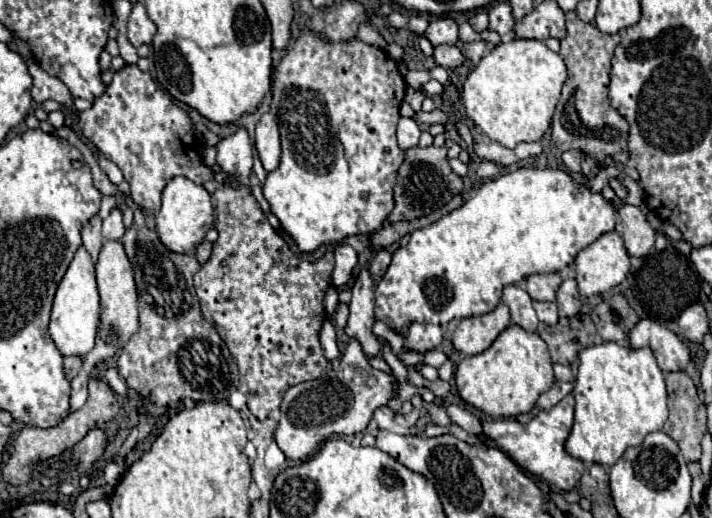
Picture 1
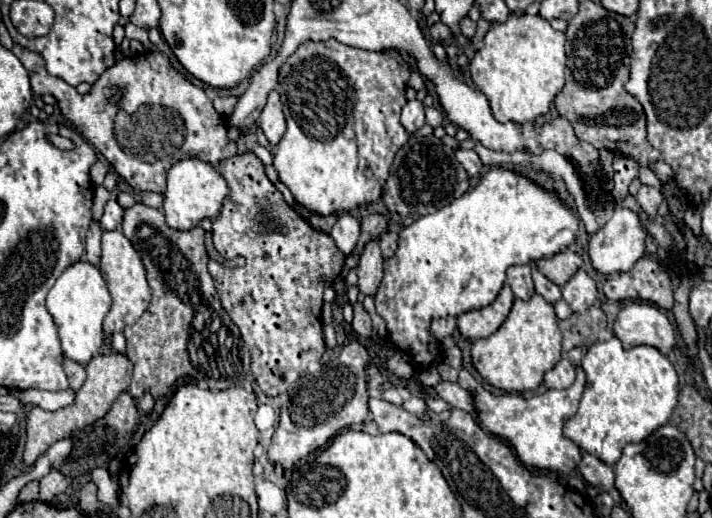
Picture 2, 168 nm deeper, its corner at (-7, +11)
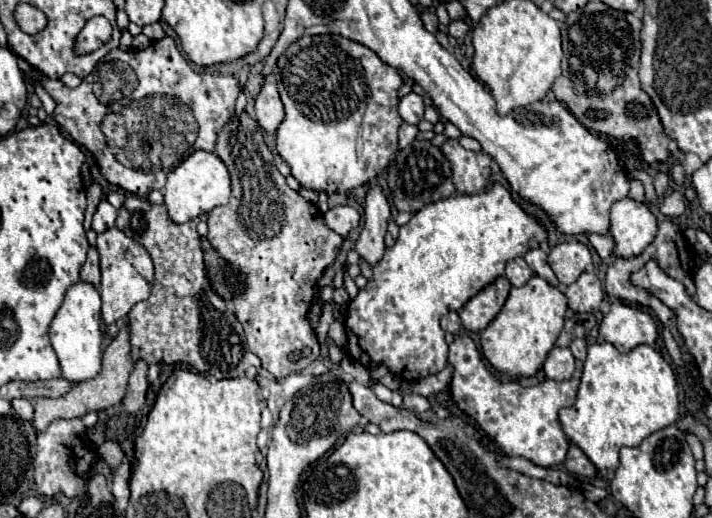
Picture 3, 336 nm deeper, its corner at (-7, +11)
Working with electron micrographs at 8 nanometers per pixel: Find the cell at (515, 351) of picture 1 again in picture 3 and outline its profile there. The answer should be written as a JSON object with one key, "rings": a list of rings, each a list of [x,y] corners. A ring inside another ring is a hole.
{"rings":[[[533,276],[529,284],[511,288],[509,298],[499,316],[479,334],[481,352],[489,364],[511,378],[531,378],[543,366],[547,354],[553,350],[567,310],[567,300],[559,288],[549,286],[539,276]]]}

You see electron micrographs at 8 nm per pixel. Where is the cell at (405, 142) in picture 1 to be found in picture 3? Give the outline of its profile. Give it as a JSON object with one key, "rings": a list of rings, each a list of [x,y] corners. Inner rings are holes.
{"rings":[[[415,92],[407,94],[399,102],[399,116],[407,124],[419,124],[423,120],[423,100]]]}

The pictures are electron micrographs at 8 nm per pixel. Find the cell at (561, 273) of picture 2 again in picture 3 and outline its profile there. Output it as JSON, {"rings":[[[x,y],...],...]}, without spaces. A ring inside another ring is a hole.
{"rings":[[[577,240],[563,242],[551,248],[547,262],[561,284],[573,284],[579,278],[579,274],[593,266],[589,248]]]}

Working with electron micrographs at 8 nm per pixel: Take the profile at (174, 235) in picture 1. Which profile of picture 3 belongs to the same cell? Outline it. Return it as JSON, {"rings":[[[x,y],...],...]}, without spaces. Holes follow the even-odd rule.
{"rings":[[[193,152],[187,160],[183,160],[177,168],[173,168],[167,176],[165,184],[165,206],[175,224],[189,222],[203,214],[209,214],[215,206],[227,204],[231,196],[231,182],[225,164],[213,152]]]}

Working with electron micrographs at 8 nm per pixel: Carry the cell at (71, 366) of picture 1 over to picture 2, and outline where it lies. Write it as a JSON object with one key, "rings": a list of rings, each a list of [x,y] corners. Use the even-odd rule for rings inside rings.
{"rings":[[[65,360],[65,374],[69,378],[69,388],[71,390],[79,390],[81,384],[85,382],[85,366],[81,366],[73,360]]]}

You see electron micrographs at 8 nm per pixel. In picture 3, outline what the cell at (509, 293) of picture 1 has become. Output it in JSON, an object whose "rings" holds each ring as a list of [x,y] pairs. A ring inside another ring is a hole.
{"rings":[[[517,258],[517,260],[511,260],[507,264],[505,276],[511,282],[511,286],[525,286],[533,274],[531,274],[529,266],[525,264],[525,260],[523,258]]]}

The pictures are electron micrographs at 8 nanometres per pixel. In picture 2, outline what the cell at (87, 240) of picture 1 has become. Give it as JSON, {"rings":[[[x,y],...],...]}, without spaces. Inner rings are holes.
{"rings":[[[97,222],[91,224],[91,228],[87,230],[87,262],[93,266],[99,266],[99,258],[101,258],[101,228]]]}

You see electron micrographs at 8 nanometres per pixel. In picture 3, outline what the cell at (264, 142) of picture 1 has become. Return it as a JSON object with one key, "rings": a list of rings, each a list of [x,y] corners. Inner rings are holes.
{"rings":[[[267,80],[261,86],[259,96],[255,98],[255,118],[257,118],[259,126],[265,132],[269,132],[269,134],[275,134],[277,128],[279,128],[279,124],[285,118],[285,112],[283,112],[283,104],[281,104],[277,86],[271,80]]]}

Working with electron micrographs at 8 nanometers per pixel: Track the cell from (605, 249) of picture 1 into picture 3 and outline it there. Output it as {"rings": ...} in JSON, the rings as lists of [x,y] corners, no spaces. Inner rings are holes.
{"rings":[[[631,198],[619,200],[611,208],[611,238],[613,238],[613,256],[617,258],[635,258],[651,242],[657,232],[657,220],[643,202]]]}

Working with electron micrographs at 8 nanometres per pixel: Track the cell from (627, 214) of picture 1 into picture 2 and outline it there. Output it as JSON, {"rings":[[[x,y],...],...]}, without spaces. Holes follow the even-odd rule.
{"rings":[[[641,184],[639,192],[637,192],[637,202],[641,204],[641,208],[647,212],[649,218],[655,218],[657,216],[657,208],[663,200],[663,194],[655,188],[655,186],[647,186],[647,184]]]}

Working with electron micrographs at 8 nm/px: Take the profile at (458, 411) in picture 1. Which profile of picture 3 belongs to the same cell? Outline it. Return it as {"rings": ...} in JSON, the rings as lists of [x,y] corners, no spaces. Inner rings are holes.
{"rings":[[[447,364],[439,374],[427,376],[427,378],[423,378],[423,380],[415,380],[415,382],[413,382],[413,392],[421,394],[421,396],[447,392],[447,390],[449,390],[451,376],[453,376],[453,366],[451,366],[451,364]]]}

